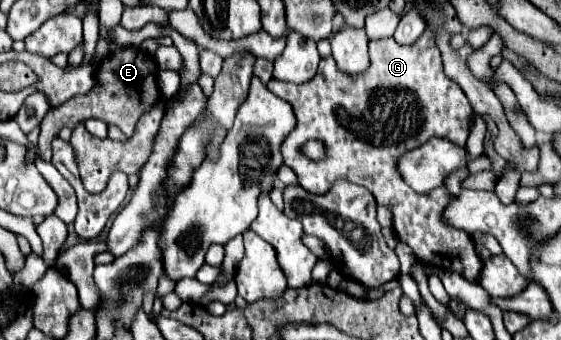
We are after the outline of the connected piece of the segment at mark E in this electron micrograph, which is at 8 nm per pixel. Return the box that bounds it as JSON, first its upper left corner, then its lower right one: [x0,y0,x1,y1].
[39,47,161,161]

